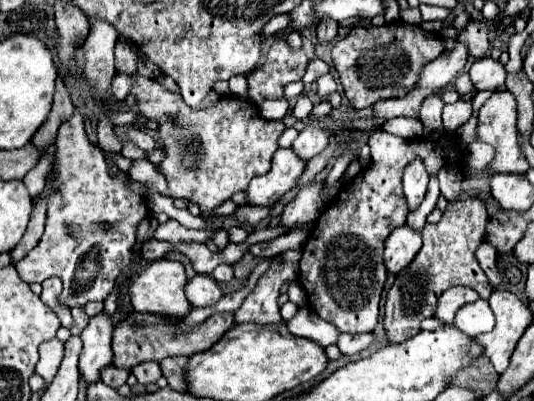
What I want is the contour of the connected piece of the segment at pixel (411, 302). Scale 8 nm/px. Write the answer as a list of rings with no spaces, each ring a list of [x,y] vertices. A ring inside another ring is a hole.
[[[468,198],[448,202],[441,221],[427,223],[423,227],[421,251],[411,261],[411,265],[397,275],[391,291],[387,293],[385,331],[391,343],[399,343],[417,335],[421,331],[421,321],[435,315],[437,299],[441,297],[441,293],[453,285],[469,285],[479,293],[481,299],[489,299],[493,287],[489,285],[489,279],[475,259],[475,249],[485,237],[487,221],[489,215],[485,205],[479,199]]]

